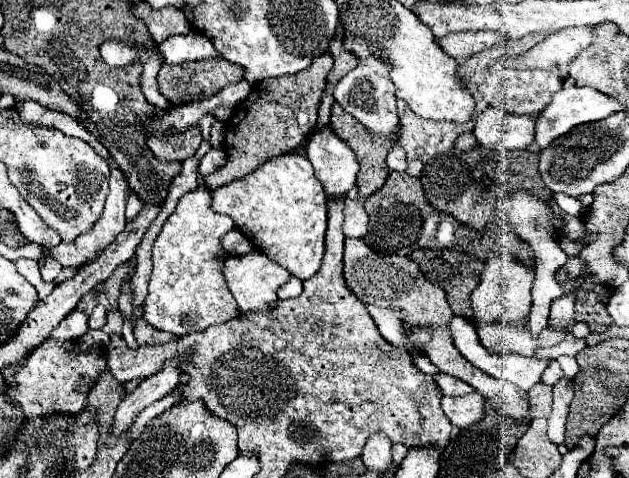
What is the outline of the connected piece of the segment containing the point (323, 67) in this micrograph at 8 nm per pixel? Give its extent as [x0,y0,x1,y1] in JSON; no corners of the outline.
[204,53,334,191]

